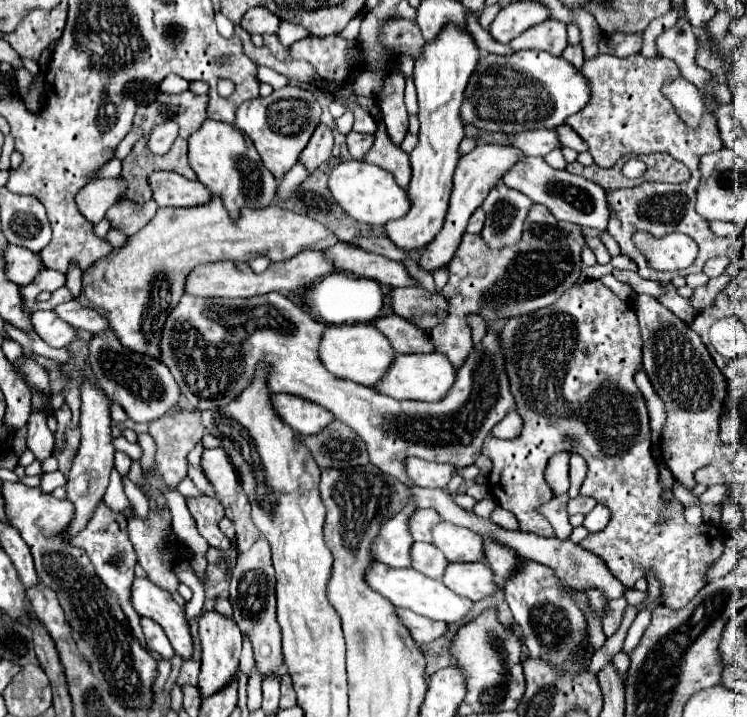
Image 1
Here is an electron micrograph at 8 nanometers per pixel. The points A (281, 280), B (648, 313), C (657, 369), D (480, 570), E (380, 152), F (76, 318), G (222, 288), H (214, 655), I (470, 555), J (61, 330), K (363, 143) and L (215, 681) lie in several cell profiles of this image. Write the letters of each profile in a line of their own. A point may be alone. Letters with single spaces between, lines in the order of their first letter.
A G
B C
D
E
F
H L
I
J
K

